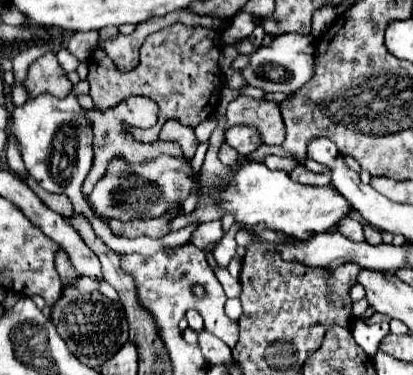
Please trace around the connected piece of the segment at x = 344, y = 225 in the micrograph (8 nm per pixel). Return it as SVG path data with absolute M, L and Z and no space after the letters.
M348 217L348 219L344 219L338 227L336 227L344 237L348 237L350 241L364 241L364 233L362 233L362 225L356 221L356 219L352 219L352 217Z

